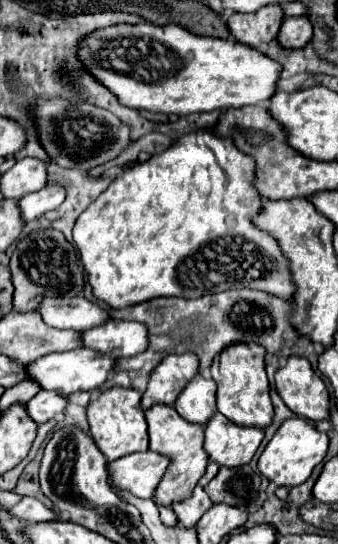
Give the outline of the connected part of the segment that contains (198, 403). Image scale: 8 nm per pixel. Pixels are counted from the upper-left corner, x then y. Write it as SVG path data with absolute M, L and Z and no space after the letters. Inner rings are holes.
M197 374L187 388L179 394L175 402L175 410L181 418L187 418L187 422L195 424L207 424L209 418L215 414L215 382L211 378L203 378Z

